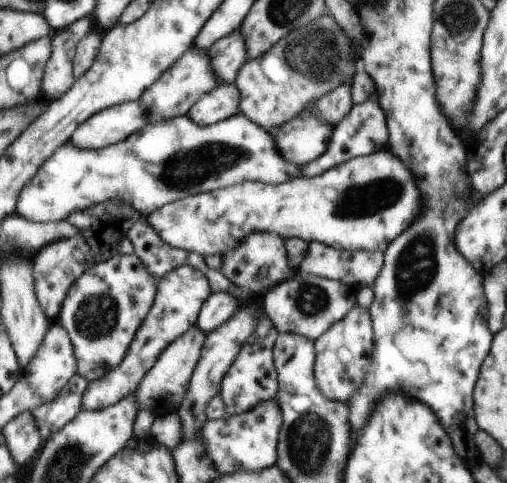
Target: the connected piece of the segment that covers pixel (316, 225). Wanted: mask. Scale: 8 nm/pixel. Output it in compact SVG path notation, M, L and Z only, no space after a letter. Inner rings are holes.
M379 150L375 154L369 154L365 157L357 157L352 160L346 161L335 168L327 170L319 176L313 176L313 178L295 178L291 182L285 182L285 184L279 184L279 186L273 186L273 184L263 184L263 182L243 182L243 184L237 184L237 186L229 186L223 189L210 191L209 193L200 193L187 196L186 198L177 200L176 202L169 202L165 204L161 209L158 209L156 213L152 213L148 217L150 226L159 234L162 240L169 244L171 247L177 249L184 249L188 252L199 254L200 256L213 256L213 254L223 255L229 250L233 250L245 236L249 236L251 232L273 232L276 233L283 240L287 238L299 238L305 240L305 242L319 242L335 248L335 250L341 253L351 252L355 250L367 250L367 251L379 251L385 253L387 246L394 242L405 228L409 228L409 224L413 222L413 218L419 214L421 210L421 198L419 198L419 192L417 192L417 184L413 180L413 176L409 174L409 170L403 166L403 162L399 158L395 158L389 150Z

